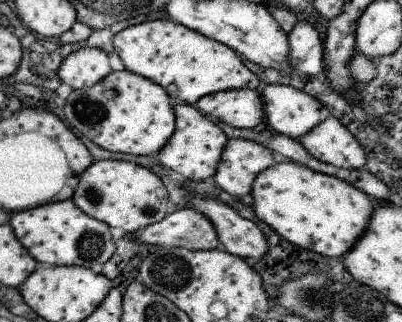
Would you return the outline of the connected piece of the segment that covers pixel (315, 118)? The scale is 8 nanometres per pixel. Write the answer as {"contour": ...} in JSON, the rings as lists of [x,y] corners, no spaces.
{"contour":[[[261,84],[258,91],[267,123],[277,134],[302,138],[331,114],[318,99],[293,86]]]}

